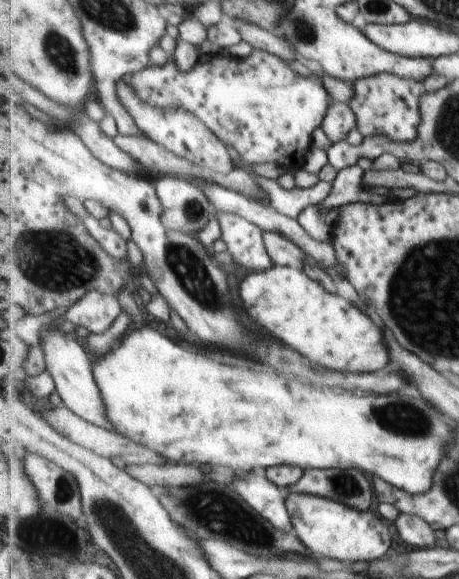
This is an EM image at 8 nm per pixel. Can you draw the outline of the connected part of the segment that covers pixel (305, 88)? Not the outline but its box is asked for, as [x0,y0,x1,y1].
[123,50,334,170]

